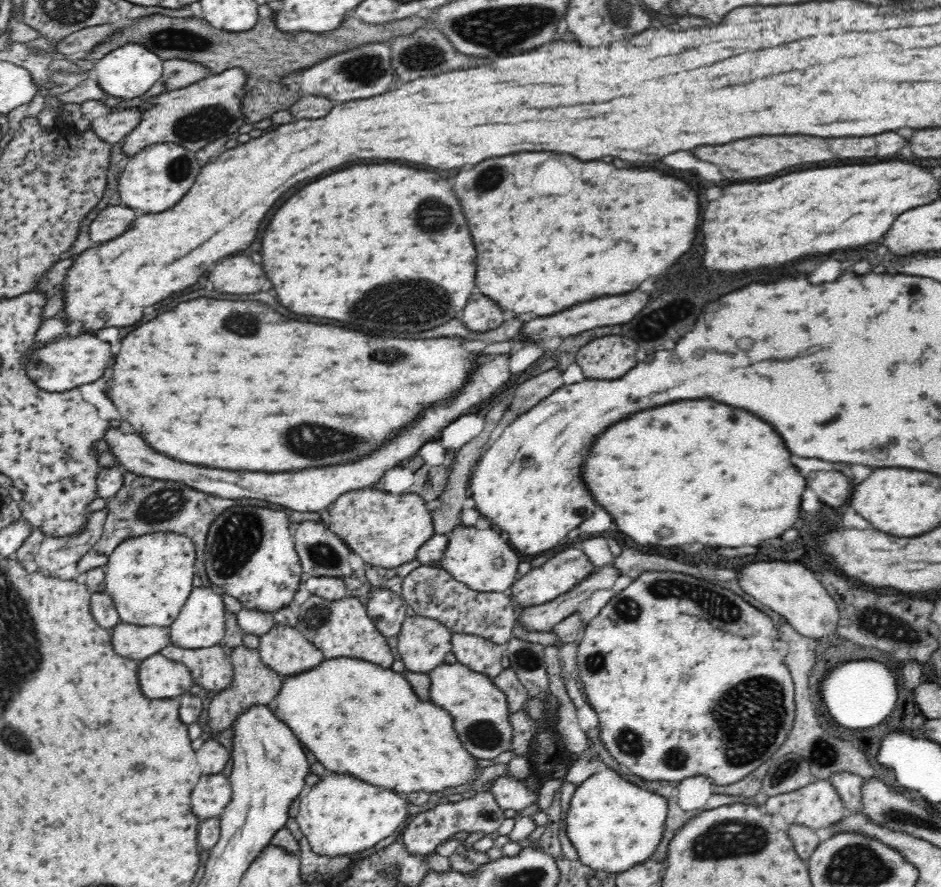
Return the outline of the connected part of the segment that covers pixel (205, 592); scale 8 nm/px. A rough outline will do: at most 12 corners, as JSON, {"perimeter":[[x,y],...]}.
{"perimeter":[[193,587],[169,631],[184,649],[219,645],[225,605]]}

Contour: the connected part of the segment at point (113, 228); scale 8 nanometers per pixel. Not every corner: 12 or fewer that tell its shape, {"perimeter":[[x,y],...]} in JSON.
{"perimeter":[[123,204],[106,206],[89,224],[96,243],[128,230],[139,211]]}

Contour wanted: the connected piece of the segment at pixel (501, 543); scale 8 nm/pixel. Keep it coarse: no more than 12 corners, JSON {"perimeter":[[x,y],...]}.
{"perimeter":[[457,525],[440,558],[458,583],[503,593],[518,575],[507,532]]}

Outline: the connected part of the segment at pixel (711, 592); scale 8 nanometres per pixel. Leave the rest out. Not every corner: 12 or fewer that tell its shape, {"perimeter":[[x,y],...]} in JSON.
{"perimeter":[[644,572],[585,624],[601,741],[732,784],[794,724],[779,630]]}

